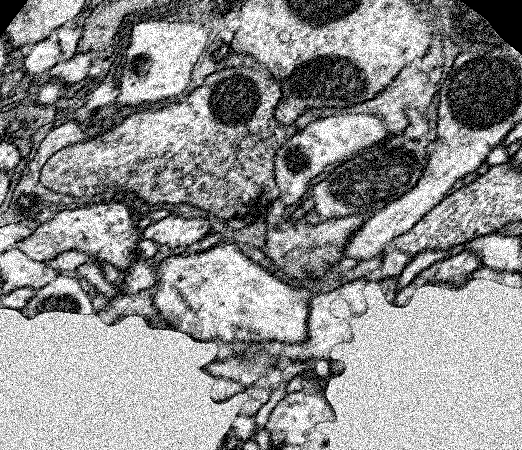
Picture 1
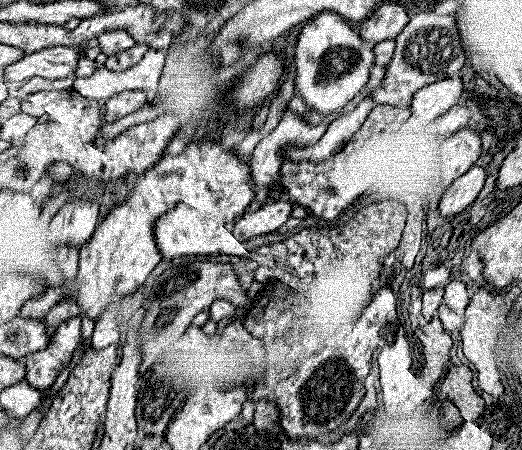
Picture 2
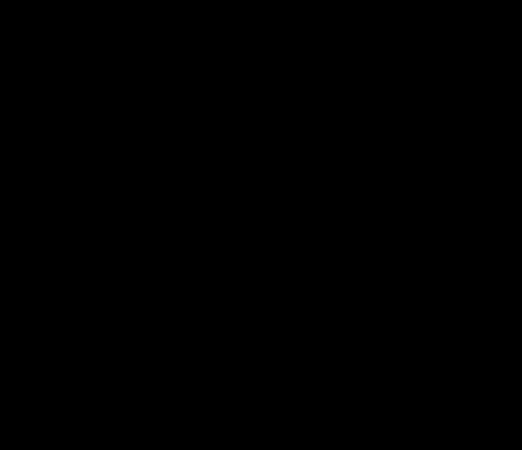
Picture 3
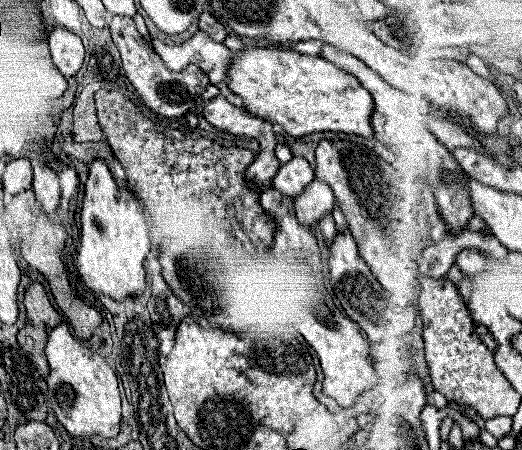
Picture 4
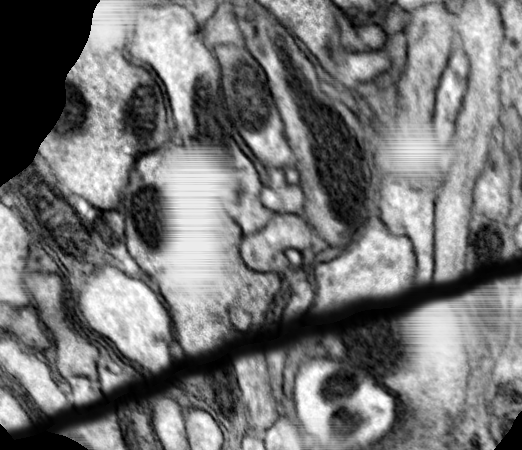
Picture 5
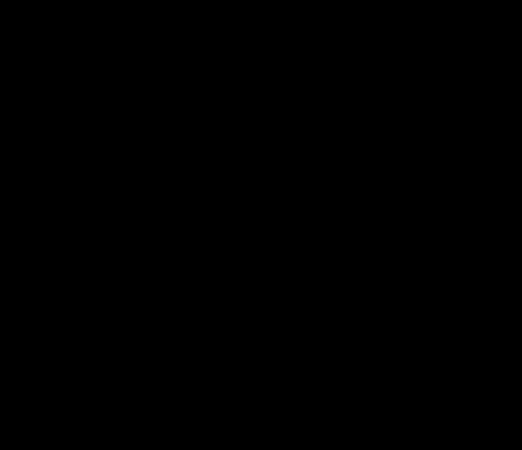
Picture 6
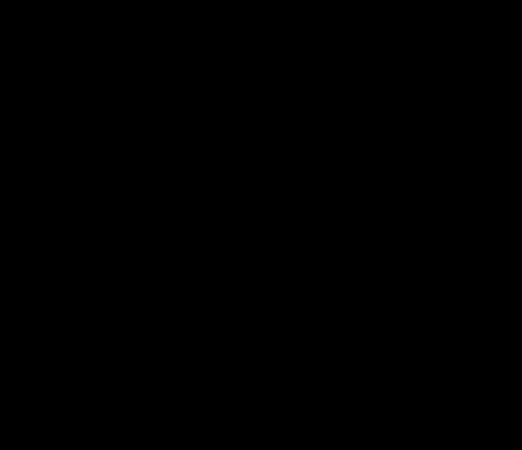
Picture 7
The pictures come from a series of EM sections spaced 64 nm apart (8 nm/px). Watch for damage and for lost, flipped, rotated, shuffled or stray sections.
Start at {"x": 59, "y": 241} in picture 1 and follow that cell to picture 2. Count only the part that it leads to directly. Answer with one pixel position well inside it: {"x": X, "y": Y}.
{"x": 325, "y": 190}

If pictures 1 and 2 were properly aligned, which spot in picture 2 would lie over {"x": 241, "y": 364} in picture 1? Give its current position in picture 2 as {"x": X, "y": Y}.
{"x": 145, "y": 142}

